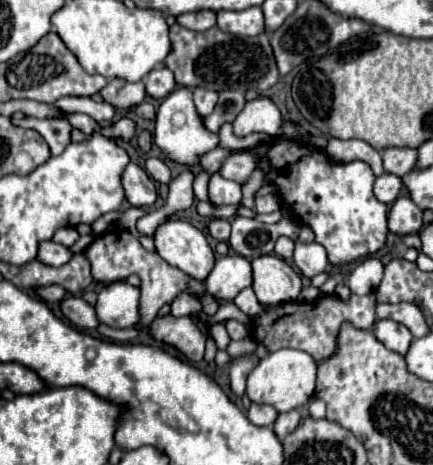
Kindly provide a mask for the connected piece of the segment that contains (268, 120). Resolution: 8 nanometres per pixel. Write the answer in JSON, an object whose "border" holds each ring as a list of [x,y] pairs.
{"border":[[[258,96],[254,100],[248,100],[244,110],[234,120],[234,134],[236,136],[248,136],[252,132],[274,132],[274,134],[288,134],[288,136],[300,136],[306,144],[326,148],[326,138],[312,136],[304,130],[294,130],[290,124],[282,120],[282,114],[278,106],[268,96]]]}

